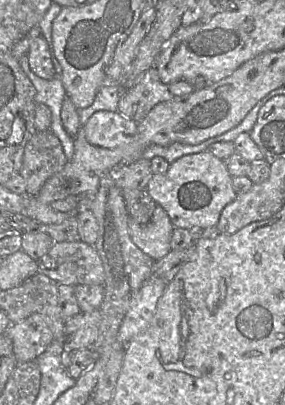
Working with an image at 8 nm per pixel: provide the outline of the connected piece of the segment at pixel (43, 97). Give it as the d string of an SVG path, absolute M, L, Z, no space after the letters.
M28 54L22 56L19 62L36 89L36 103L44 104L49 108L51 112L50 130L58 137L67 160L70 160L74 155L74 138L67 134L62 125L61 110L67 96L61 78L56 76L56 72L55 77L50 80L38 77L29 67Z

